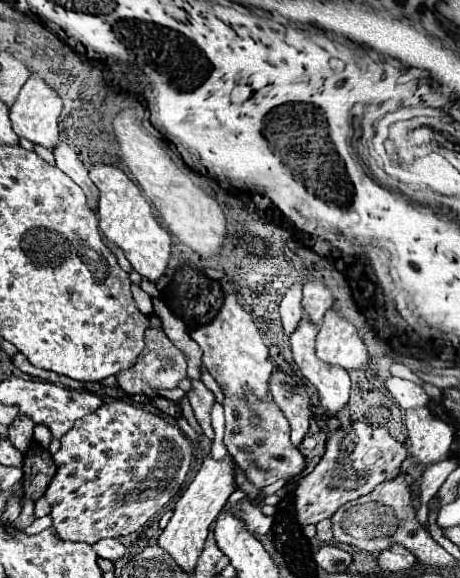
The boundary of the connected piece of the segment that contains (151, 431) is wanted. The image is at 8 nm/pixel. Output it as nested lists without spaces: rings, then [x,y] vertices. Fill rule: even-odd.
[[[112,400],[110,404],[102,404],[96,412],[84,416],[82,420],[76,420],[76,424],[72,426],[72,430],[62,436],[62,448],[54,454],[54,462],[58,466],[58,474],[50,482],[50,486],[46,490],[46,496],[44,496],[52,504],[50,516],[54,520],[54,528],[56,528],[56,532],[58,532],[58,536],[62,540],[94,544],[94,542],[98,542],[102,538],[118,538],[118,536],[126,536],[126,534],[130,534],[134,530],[144,528],[178,494],[178,490],[186,482],[186,476],[188,476],[190,466],[192,466],[192,444],[190,444],[190,440],[176,426],[168,424],[164,418],[160,418],[156,414],[150,414],[150,412],[146,412],[142,408],[136,408],[132,404],[124,404],[122,400]]]

